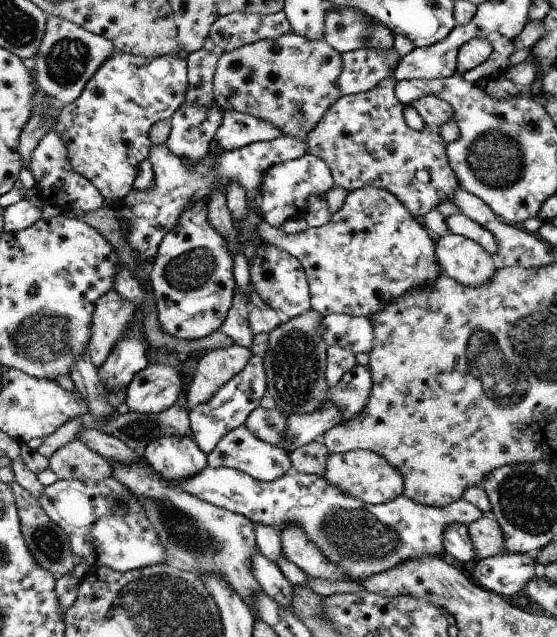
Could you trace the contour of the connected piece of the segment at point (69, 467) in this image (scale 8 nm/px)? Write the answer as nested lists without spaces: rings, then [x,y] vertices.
[[[78,437],[49,458],[48,468],[58,480],[103,481],[113,476],[112,466]]]

